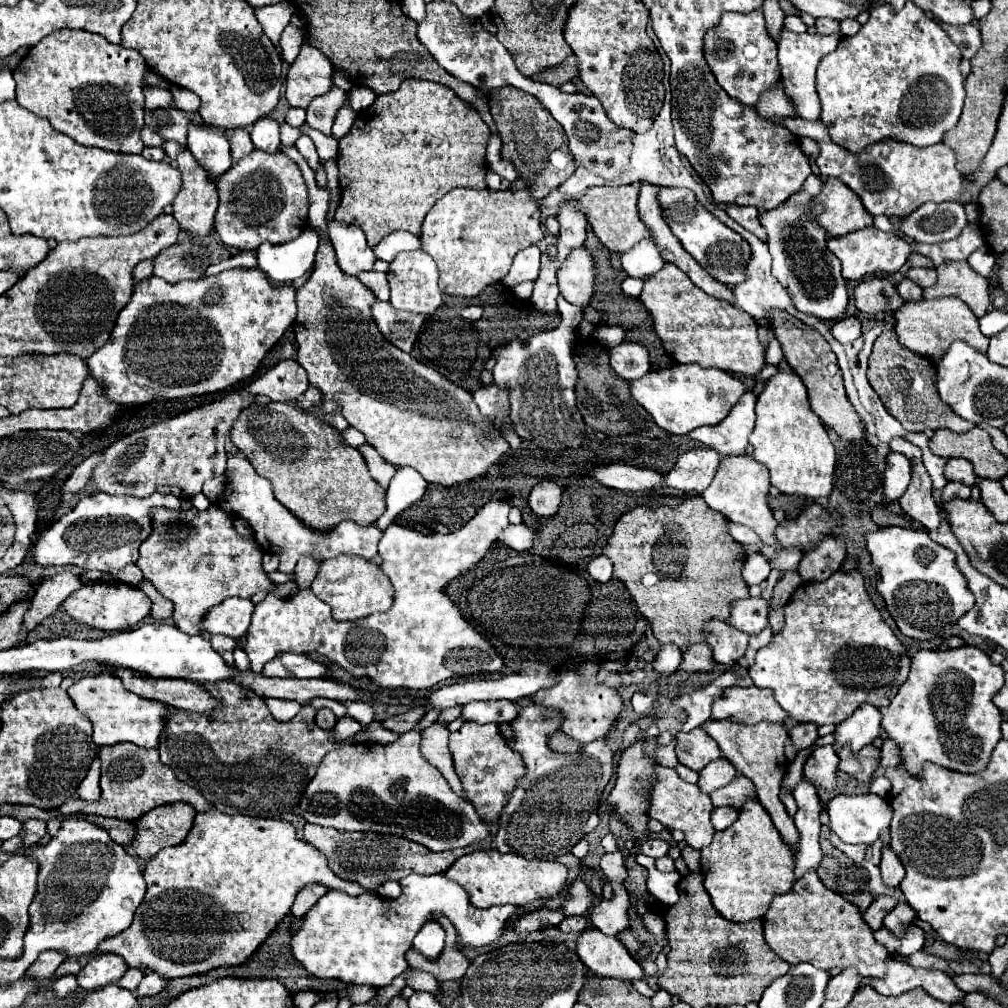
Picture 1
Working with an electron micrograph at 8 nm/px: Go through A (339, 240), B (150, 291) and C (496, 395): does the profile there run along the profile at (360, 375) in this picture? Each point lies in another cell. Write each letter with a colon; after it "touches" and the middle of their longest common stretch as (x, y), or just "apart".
A: touches (336, 259)
B: touches (296, 308)
C: touches (479, 409)

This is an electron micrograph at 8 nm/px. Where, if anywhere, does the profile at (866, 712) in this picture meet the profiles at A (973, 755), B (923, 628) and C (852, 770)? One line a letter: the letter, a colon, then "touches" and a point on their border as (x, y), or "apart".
A: touches (882, 717)
B: apart
C: touches (851, 748)

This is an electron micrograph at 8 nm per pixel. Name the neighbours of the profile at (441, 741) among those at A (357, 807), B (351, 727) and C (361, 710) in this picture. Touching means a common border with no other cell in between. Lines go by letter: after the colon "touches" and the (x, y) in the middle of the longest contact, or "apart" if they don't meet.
A: touches (438, 770)
B: apart
C: apart

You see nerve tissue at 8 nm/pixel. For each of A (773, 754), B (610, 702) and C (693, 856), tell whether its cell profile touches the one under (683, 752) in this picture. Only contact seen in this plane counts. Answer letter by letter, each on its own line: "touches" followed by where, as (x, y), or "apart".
A: touches (713, 739)
B: apart
C: apart

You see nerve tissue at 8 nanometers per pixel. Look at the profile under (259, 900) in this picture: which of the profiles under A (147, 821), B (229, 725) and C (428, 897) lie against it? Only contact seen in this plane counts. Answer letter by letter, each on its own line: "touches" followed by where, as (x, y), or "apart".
A: touches (178, 843)
B: touches (244, 814)
C: touches (350, 893)

